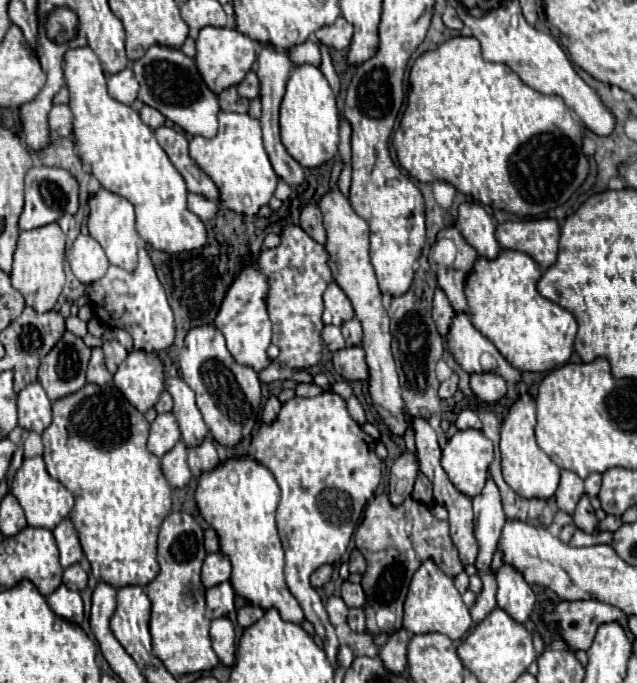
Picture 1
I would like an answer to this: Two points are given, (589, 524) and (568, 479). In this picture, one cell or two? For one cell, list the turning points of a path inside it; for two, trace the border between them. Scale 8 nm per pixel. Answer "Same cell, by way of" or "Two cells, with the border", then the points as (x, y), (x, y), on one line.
Two cells, with the border (572, 515), (575, 513), (575, 508), (577, 507), (577, 504), (579, 503), (581, 496), (585, 494)

